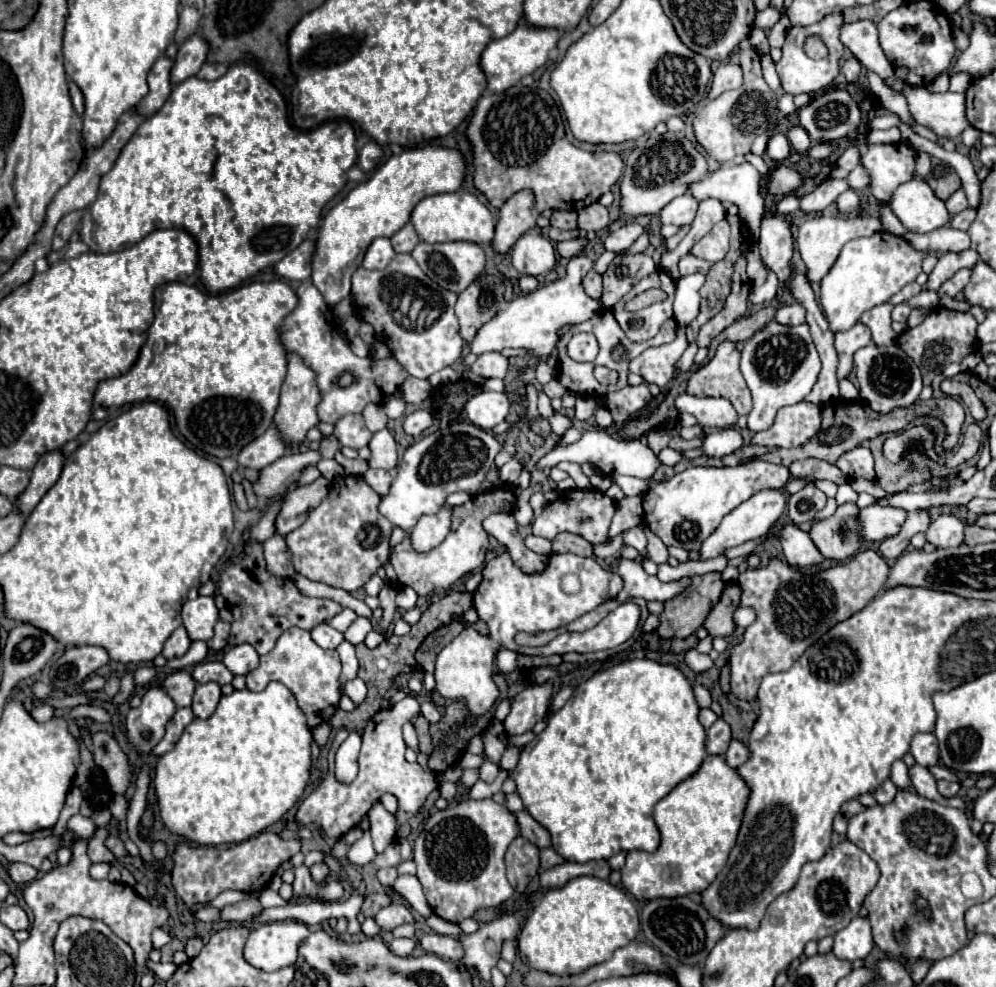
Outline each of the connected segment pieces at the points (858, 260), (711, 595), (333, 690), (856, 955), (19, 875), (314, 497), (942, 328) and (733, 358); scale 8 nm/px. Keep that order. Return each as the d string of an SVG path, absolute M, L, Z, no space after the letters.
M887 231L849 241L831 271L821 279L821 305L829 321L829 329L833 333L845 331L853 327L865 311L887 303L907 283L915 281L927 255L927 251L917 251L907 239Z
M721 573L693 577L693 583L687 587L687 593L665 601L657 633L661 637L689 637L697 631L697 627L705 623L709 611L719 601L723 589L725 581L721 579Z
M291 627L289 631L285 631L275 649L267 655L261 657L259 667L247 675L247 689L251 691L261 691L267 687L269 681L279 681L283 685L287 685L293 695L297 697L299 707L303 709L303 713L307 715L309 727L317 727L323 721L329 721L333 717L333 713L337 711L341 693L339 693L339 673L341 673L341 661L337 651L329 651L319 647L309 631L299 629L299 627Z
M855 917L845 929L841 929L835 935L833 953L839 959L855 961L865 959L873 949L873 935L871 935L871 923L865 917Z
M13 863L9 867L9 875L15 883L29 883L39 875L39 871L27 863Z
M319 477L309 485L287 491L283 507L275 519L275 533L287 535L293 529L297 529L299 525L303 525L309 511L315 509L323 501L323 497L327 493L327 485L329 485L329 481L325 477Z
M937 307L931 313L927 313L921 325L901 333L897 343L921 369L923 385L931 385L933 377L939 375L949 363L959 363L967 355L977 351L979 343L977 343L975 329L977 329L977 321L971 313L959 313L959 311L949 311L945 307Z
M723 341L717 347L715 357L691 373L687 393L693 397L723 397L737 403L741 391L749 391L739 361L741 353L737 351L737 345L733 341Z

